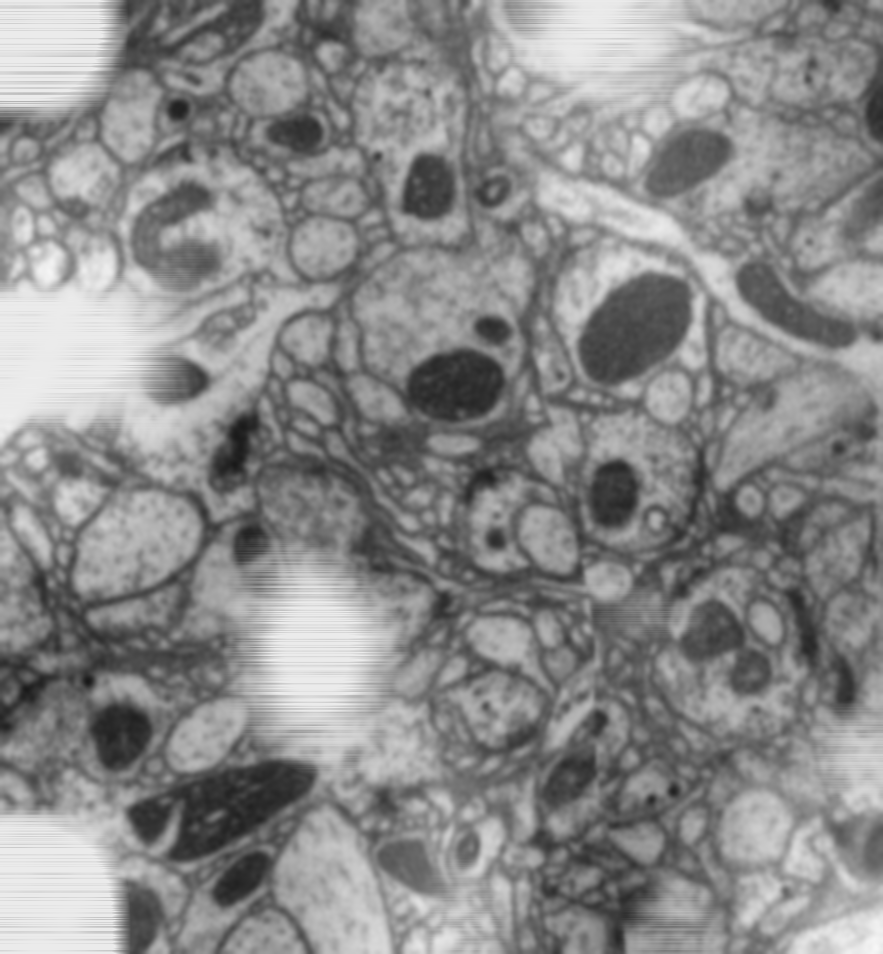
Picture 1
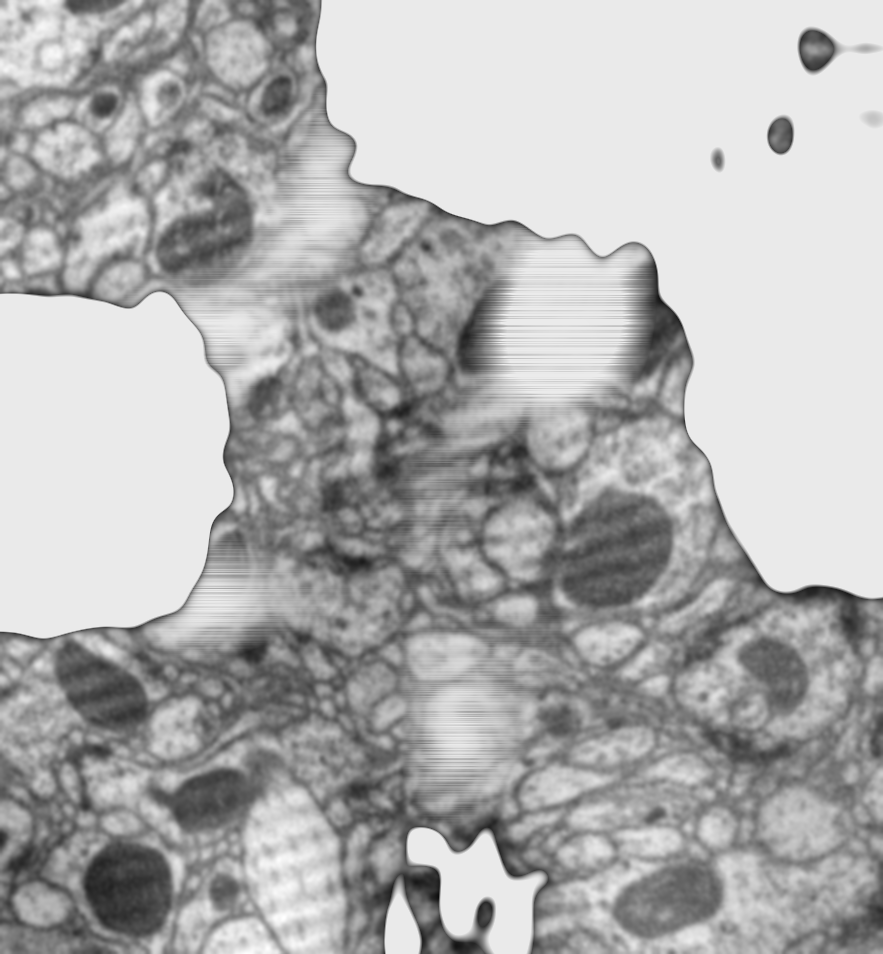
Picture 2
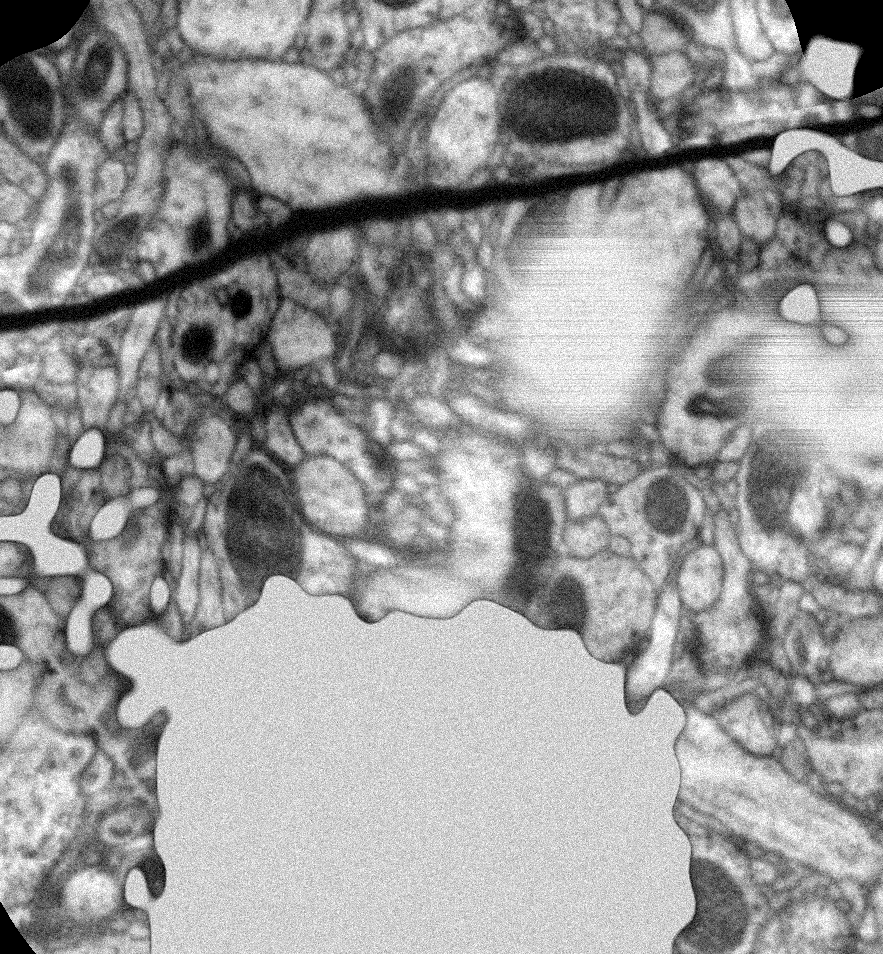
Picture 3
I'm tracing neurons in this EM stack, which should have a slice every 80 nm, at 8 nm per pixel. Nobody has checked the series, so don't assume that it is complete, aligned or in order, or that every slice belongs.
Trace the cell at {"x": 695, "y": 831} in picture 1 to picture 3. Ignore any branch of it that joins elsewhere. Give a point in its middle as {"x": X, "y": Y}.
{"x": 59, "y": 365}

